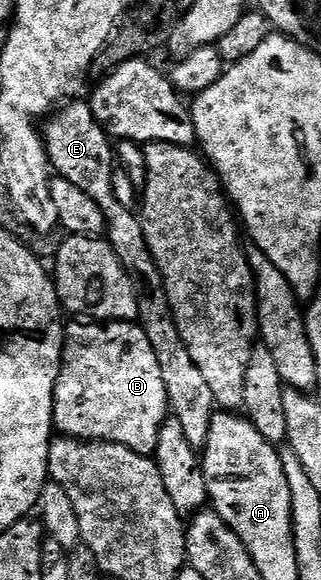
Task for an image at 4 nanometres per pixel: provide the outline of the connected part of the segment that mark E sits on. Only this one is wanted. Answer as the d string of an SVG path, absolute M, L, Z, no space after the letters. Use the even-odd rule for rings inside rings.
M76 98L57 107L43 121L42 137L44 149L48 152L48 163L51 171L59 179L74 182L74 186L78 186L82 194L88 194L94 202L98 202L104 215L107 242L128 271L128 277L131 278L133 285L138 289L140 301L138 323L143 328L146 338L150 338L150 346L154 346L158 366L162 366L162 382L166 382L171 415L178 422L182 422L182 430L186 430L186 442L190 442L192 448L202 450L210 434L212 415L218 410L214 402L214 394L210 394L210 386L206 378L202 378L202 370L194 366L190 358L190 350L186 350L178 334L178 326L172 317L172 308L168 305L164 279L150 254L141 217L137 213L135 216L132 208L122 206L122 202L114 198L113 141L94 118L91 103L84 101L83 104L82 101L83 99Z

